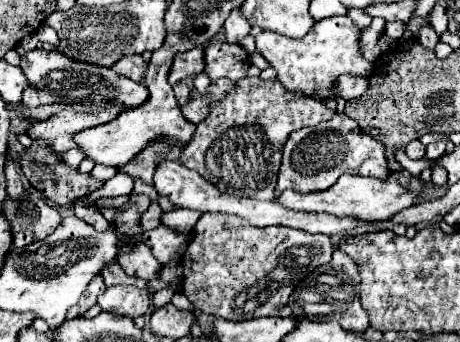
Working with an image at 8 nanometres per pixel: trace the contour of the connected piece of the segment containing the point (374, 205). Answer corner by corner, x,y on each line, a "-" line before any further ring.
342,174
334,186
328,190
316,192
316,194
296,194
294,190
286,190
278,202
284,202
284,206
292,210
304,210
304,212
328,212
336,216
344,214
356,214
356,218
368,218
368,220
388,220
392,214
418,204
420,194
412,192
410,188
402,186
396,178
362,178
362,176
352,176
352,174

